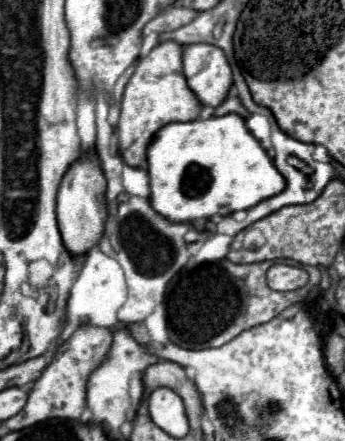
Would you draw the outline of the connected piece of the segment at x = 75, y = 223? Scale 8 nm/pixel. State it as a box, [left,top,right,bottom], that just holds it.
[56,152,106,254]

